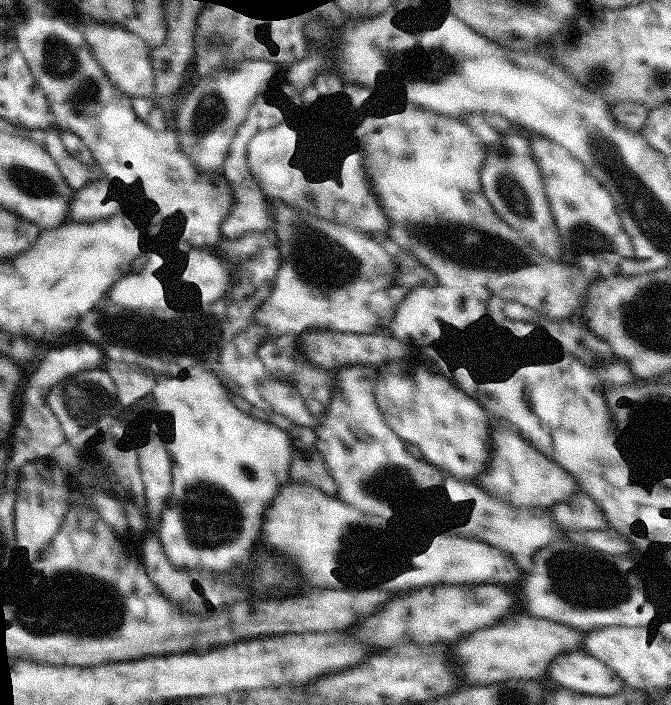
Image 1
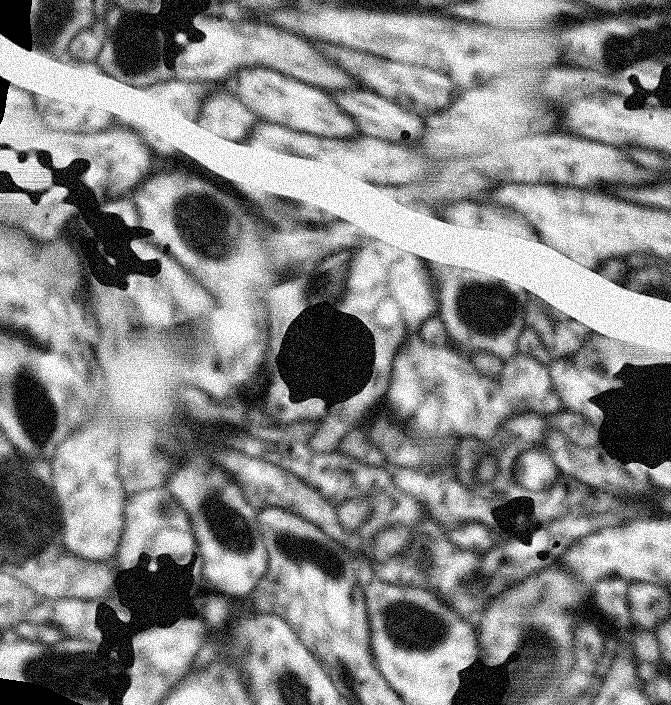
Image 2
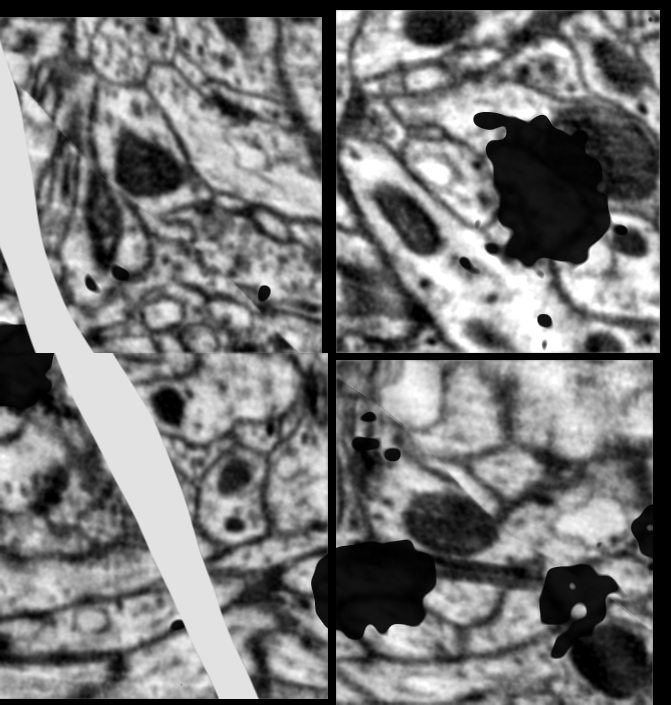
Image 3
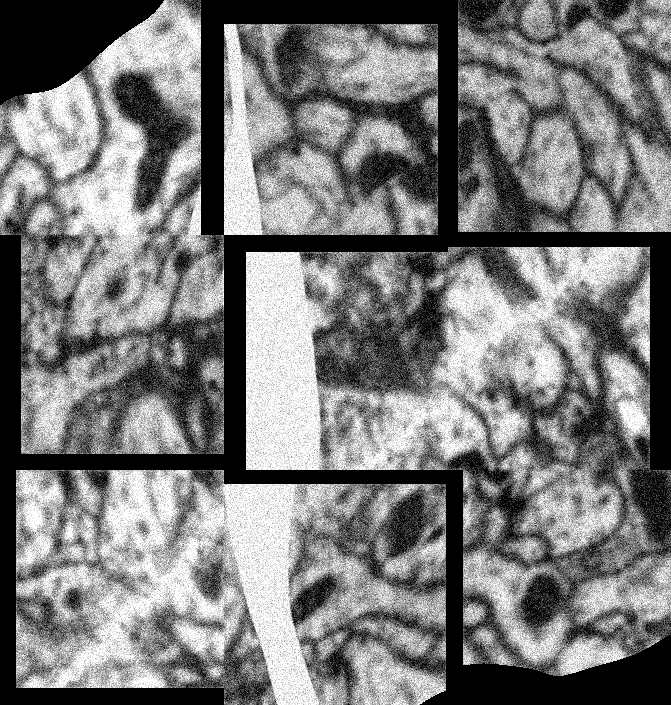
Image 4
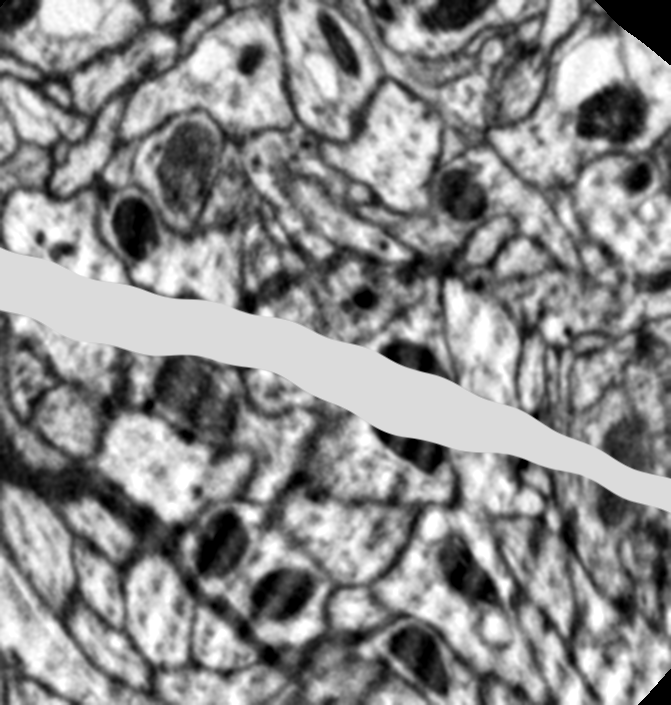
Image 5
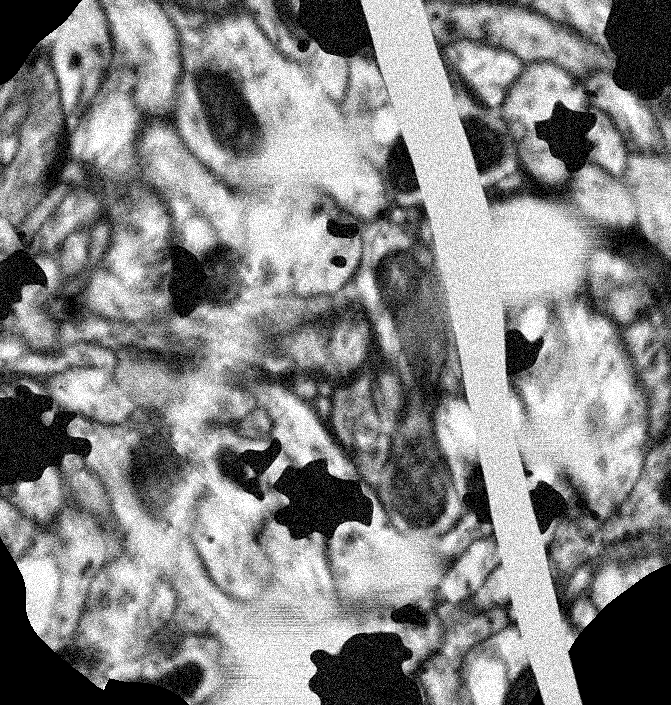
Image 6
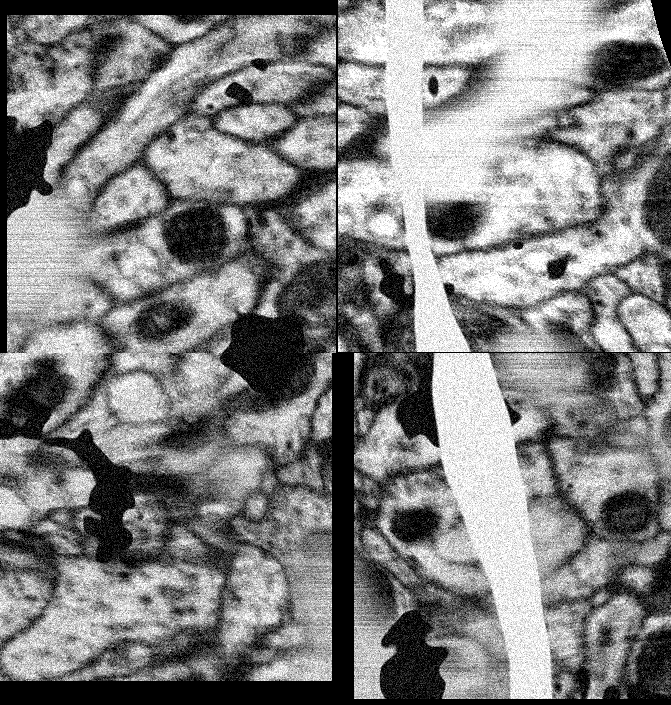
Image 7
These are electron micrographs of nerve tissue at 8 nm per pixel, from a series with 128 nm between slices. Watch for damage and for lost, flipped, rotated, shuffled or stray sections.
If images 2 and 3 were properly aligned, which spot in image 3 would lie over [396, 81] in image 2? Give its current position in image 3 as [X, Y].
[351, 688]

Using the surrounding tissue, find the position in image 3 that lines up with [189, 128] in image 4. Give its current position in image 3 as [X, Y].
[519, 386]

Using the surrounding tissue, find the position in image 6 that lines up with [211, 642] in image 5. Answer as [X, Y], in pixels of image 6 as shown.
[480, 66]

